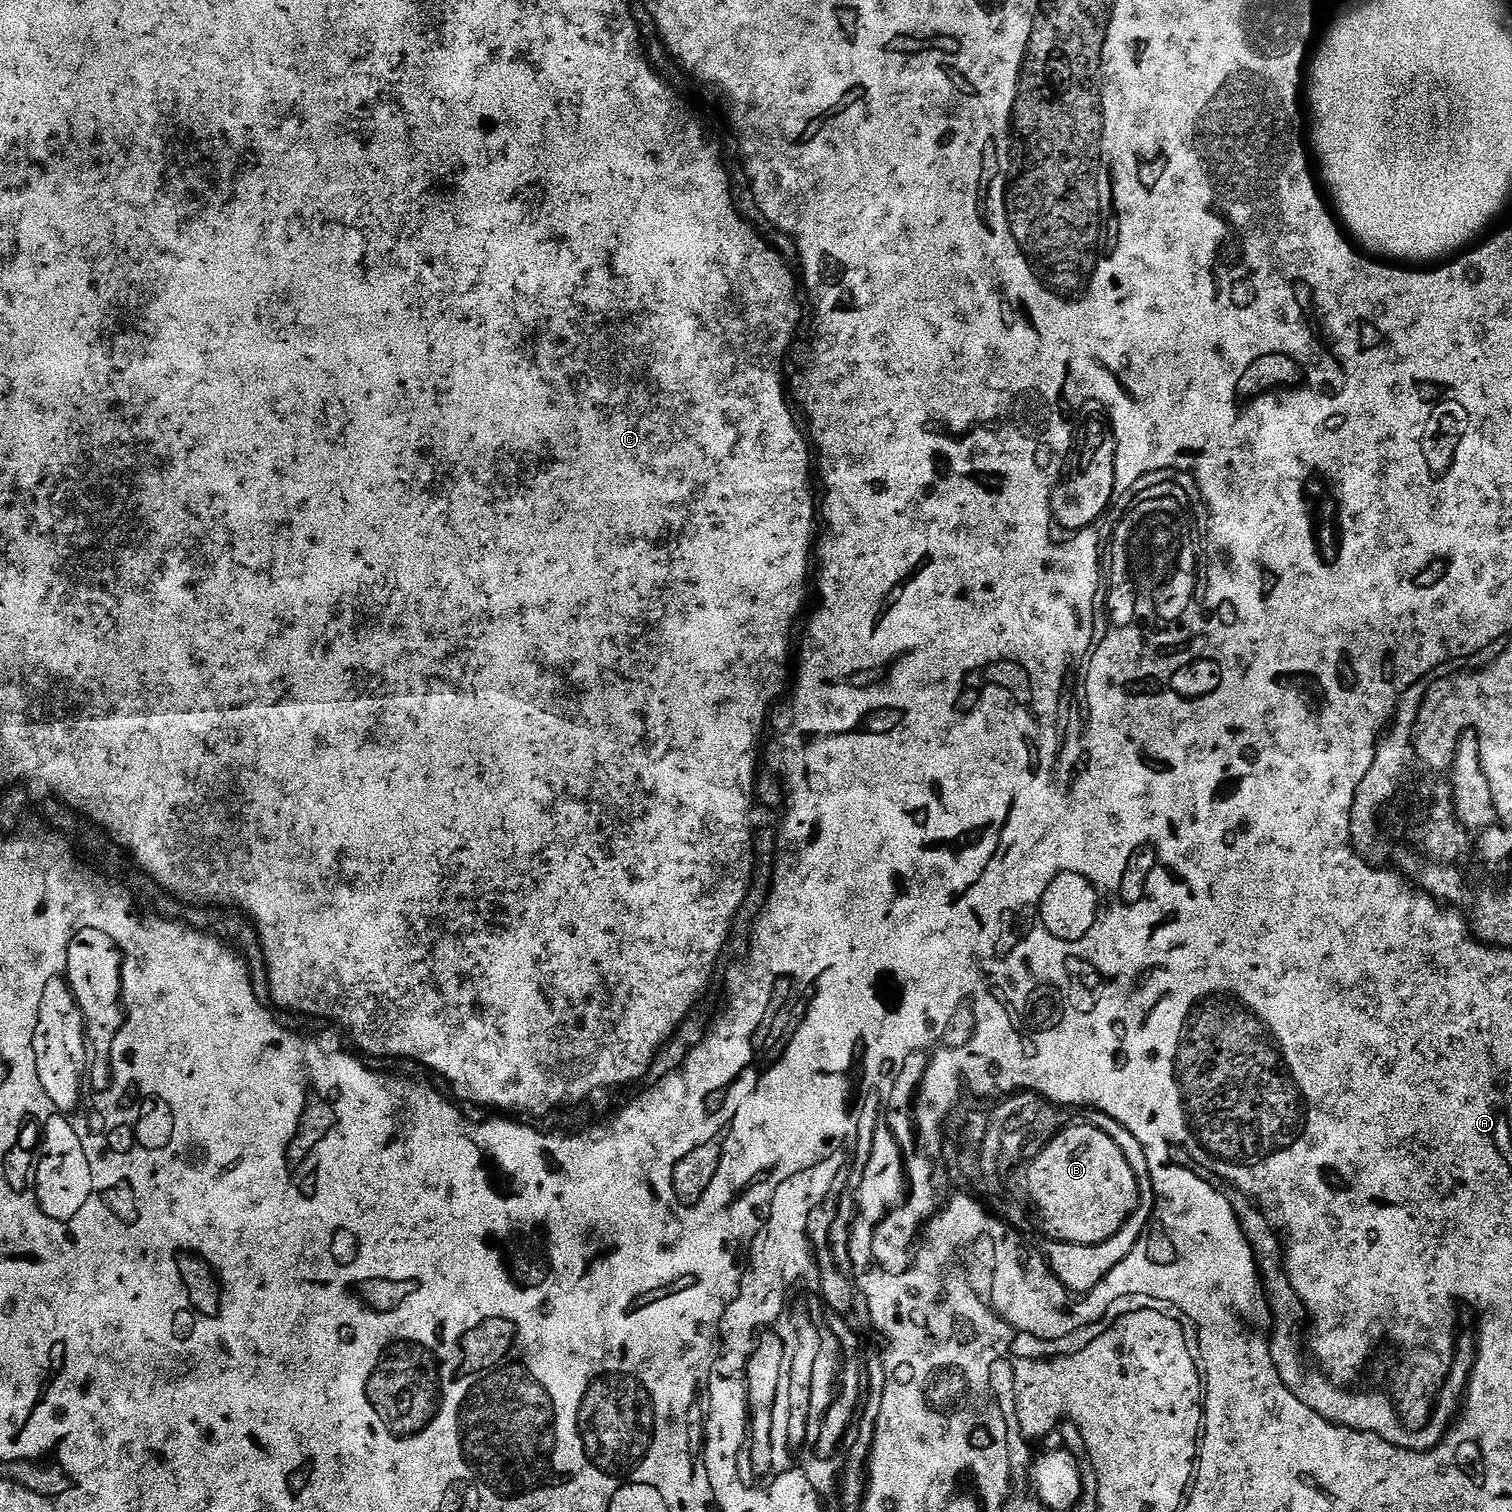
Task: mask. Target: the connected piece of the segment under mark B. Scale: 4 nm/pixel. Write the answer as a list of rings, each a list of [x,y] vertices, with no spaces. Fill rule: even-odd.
[[[1080,1122],[1060,1131],[1034,1158],[1032,1194],[1036,1195],[1035,1211],[1044,1215],[1056,1236],[1101,1244],[1130,1218],[1136,1184],[1132,1184],[1132,1172],[1112,1140],[1104,1140],[1098,1129]]]

